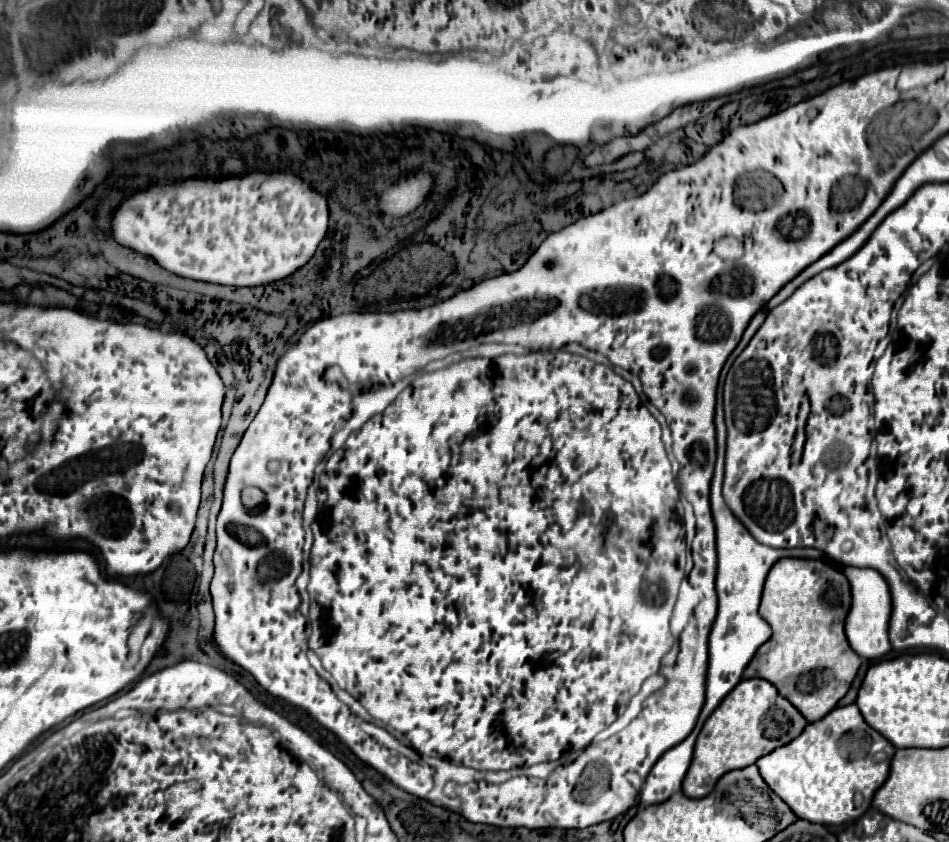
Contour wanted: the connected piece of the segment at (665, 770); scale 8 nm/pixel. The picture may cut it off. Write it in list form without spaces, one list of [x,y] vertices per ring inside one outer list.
[[[687,736],[681,744],[667,750],[651,768],[643,790],[641,790],[641,806],[659,804],[667,800],[671,794],[681,790],[681,782],[689,768],[693,756],[693,744],[697,736]]]

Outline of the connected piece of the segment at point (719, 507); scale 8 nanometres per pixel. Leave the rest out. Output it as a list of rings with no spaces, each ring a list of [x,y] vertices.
[[[719,398],[715,410],[715,430],[717,430],[717,464],[711,482],[711,512],[717,530],[717,580],[715,590],[719,596],[719,612],[709,636],[709,668],[705,680],[705,704],[699,714],[699,722],[705,722],[709,714],[719,706],[719,702],[737,686],[741,674],[757,648],[765,644],[771,636],[771,626],[759,616],[759,600],[763,582],[767,578],[769,568],[785,556],[793,558],[823,558],[823,554],[815,548],[791,548],[791,550],[775,550],[769,546],[759,544],[747,528],[733,516],[721,496],[721,482],[723,482],[723,462],[725,462],[725,422],[723,422],[723,404]]]

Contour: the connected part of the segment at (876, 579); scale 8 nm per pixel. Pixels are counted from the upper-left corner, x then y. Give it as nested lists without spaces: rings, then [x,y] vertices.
[[[843,568],[843,574],[851,580],[851,610],[847,614],[845,632],[851,648],[867,660],[877,660],[891,650],[889,642],[889,618],[891,618],[891,590],[881,572],[873,568]]]

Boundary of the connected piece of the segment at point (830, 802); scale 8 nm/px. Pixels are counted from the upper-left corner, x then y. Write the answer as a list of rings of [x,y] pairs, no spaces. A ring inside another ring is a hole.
[[[856,704],[843,706],[843,708],[833,708],[821,720],[807,724],[805,730],[795,740],[791,740],[785,746],[779,746],[771,754],[759,758],[757,760],[757,768],[759,768],[761,776],[763,776],[763,780],[773,788],[773,792],[779,798],[783,798],[789,804],[789,808],[797,814],[797,818],[803,818],[803,820],[809,820],[809,822],[817,822],[817,824],[827,824],[827,826],[837,826],[837,824],[845,824],[849,820],[857,820],[857,818],[861,818],[867,812],[867,808],[871,806],[873,794],[887,780],[889,766],[891,766],[891,760],[893,760],[895,750],[897,750],[877,730],[867,726],[869,728],[869,754],[859,754],[857,752],[857,758],[841,756],[841,750],[839,750],[841,736],[845,732],[853,730],[853,728],[861,730],[861,726],[867,726],[867,724],[865,724],[865,720],[863,720],[863,716],[861,716]]]

